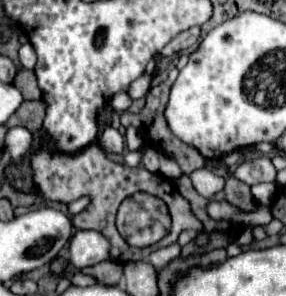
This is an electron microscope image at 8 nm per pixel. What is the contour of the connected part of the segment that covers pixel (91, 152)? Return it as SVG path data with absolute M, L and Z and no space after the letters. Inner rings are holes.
M96 143L88 145L86 149L82 149L74 155L66 155L66 153L54 153L52 155L46 149L42 149L32 157L32 169L34 169L34 183L38 185L42 197L48 201L58 201L58 203L68 205L68 201L76 201L78 197L90 197L88 207L82 213L72 217L72 225L76 229L100 231L110 241L110 257L122 265L126 265L130 261L140 261L148 253L152 253L154 249L168 247L168 245L176 243L180 231L184 231L184 229L190 229L190 231L202 229L202 223L192 215L188 201L178 193L176 185L170 179L166 179L162 175L154 175L142 167L130 169L130 167L124 167L116 161L110 161L106 157L106 151ZM136 191L144 191L144 193L150 193L150 195L156 195L158 199L162 199L168 205L168 211L172 217L172 229L166 235L166 239L162 239L160 243L146 247L146 249L138 249L138 247L128 245L116 229L116 211L118 211L122 197L128 197Z

